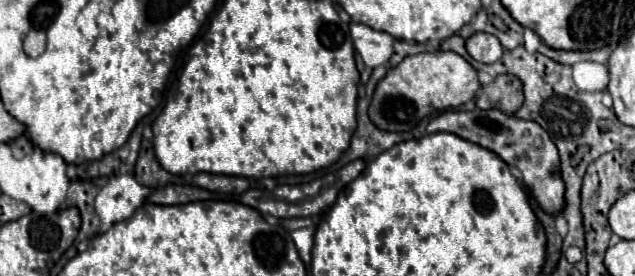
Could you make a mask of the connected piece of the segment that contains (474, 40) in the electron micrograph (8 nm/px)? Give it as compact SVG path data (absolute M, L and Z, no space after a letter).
M472 34L466 40L466 50L474 60L484 64L492 64L504 54L502 44L492 34Z

